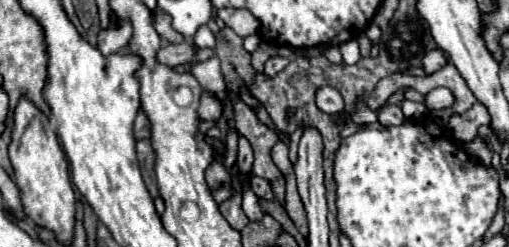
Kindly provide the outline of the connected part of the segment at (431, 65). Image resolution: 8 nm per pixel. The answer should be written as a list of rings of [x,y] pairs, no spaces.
[[[433,50],[433,52],[429,52],[429,54],[423,58],[423,70],[425,70],[427,74],[433,74],[433,72],[437,72],[439,68],[443,68],[447,62],[449,62],[449,60],[447,60],[447,56],[445,56],[443,50]]]

